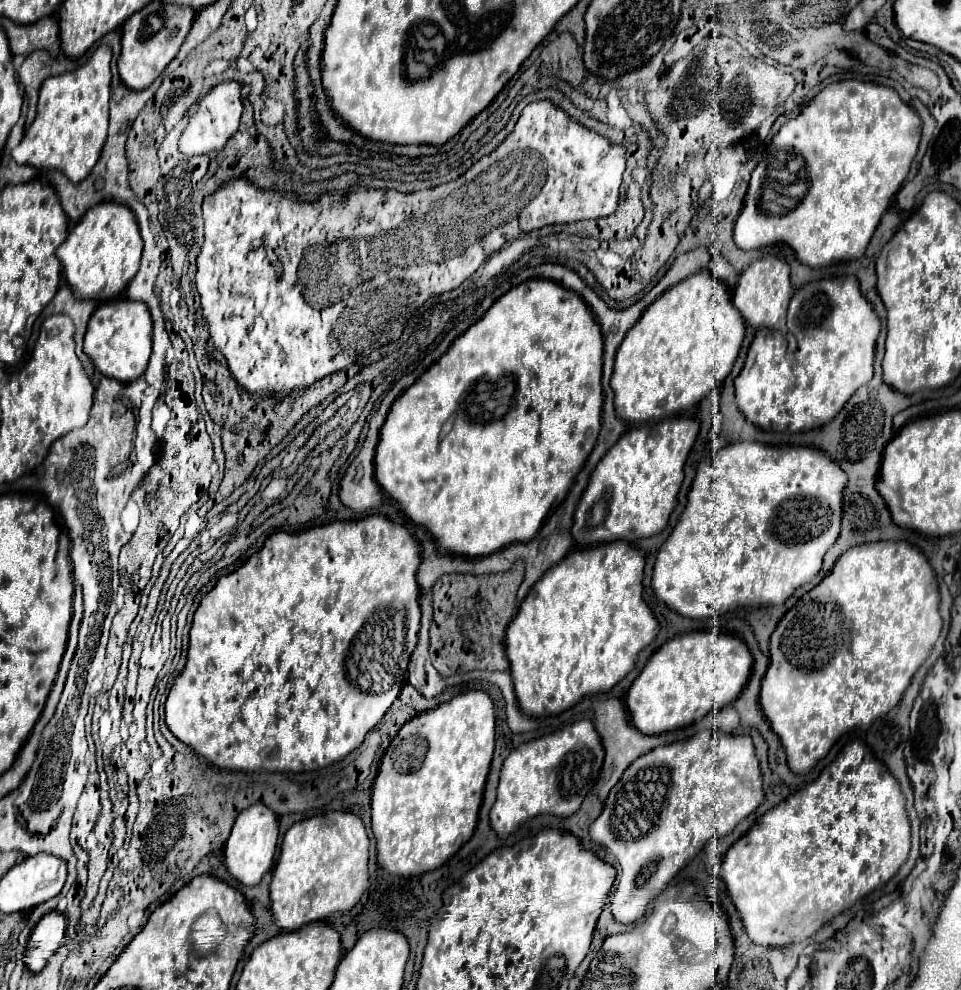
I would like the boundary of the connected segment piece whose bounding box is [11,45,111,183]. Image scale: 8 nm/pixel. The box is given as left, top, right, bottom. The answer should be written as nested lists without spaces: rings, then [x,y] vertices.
[[[101,45],[83,67],[43,81],[39,93],[37,117],[27,127],[23,141],[11,153],[17,163],[29,163],[39,169],[41,167],[61,169],[73,183],[79,183],[89,175],[107,139],[109,97],[111,97],[109,63],[111,63],[111,47]]]

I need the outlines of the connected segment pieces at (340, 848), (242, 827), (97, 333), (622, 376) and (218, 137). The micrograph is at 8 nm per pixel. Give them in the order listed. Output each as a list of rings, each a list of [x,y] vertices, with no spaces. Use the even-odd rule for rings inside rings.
[[[333,811],[329,815],[317,815],[303,819],[295,823],[283,839],[281,845],[281,855],[273,871],[273,881],[271,881],[271,911],[275,915],[275,923],[283,931],[295,931],[301,925],[313,923],[313,921],[325,921],[333,913],[347,913],[351,911],[363,893],[371,887],[369,871],[367,871],[367,855],[369,849],[369,837],[365,833],[363,821],[353,815],[353,813],[343,813],[343,811]],[[325,819],[331,819],[331,827],[323,827],[321,823]]]
[[[257,803],[253,807],[241,811],[233,825],[233,831],[225,843],[225,861],[227,861],[229,873],[243,885],[257,885],[261,881],[261,877],[275,863],[277,837],[279,837],[277,815],[269,807],[265,807],[263,803]]]
[[[117,299],[101,303],[91,315],[89,329],[85,333],[85,353],[95,363],[95,369],[105,377],[117,379],[121,383],[133,381],[141,377],[147,369],[153,345],[153,329],[151,315],[147,313],[147,305],[131,299]]]
[[[699,269],[699,273],[693,273],[679,285],[667,289],[667,293],[663,293],[645,309],[643,317],[627,333],[617,351],[617,365],[611,377],[617,417],[629,423],[643,423],[677,415],[683,409],[691,407],[713,387],[721,385],[731,373],[743,343],[743,335],[745,321],[741,313],[731,305],[729,293],[715,281],[709,269]]]
[[[221,81],[195,105],[197,111],[191,115],[183,135],[179,139],[181,153],[203,155],[203,153],[209,153],[209,151],[223,149],[225,141],[239,127],[239,119],[241,119],[241,113],[243,113],[243,101],[241,101],[243,95],[241,95],[241,91],[243,91],[243,83],[239,83],[239,81]]]

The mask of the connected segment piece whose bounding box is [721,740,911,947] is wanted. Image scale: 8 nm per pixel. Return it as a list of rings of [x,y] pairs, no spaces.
[[[862,741],[847,744],[839,758],[824,768],[817,781],[767,811],[727,851],[721,863],[721,877],[755,945],[777,947],[805,941],[861,897],[883,887],[907,861],[911,827],[899,781],[881,761],[875,761]]]

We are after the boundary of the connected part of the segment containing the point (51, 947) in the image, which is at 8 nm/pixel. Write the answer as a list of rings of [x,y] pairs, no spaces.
[[[59,911],[47,913],[37,923],[37,927],[29,937],[23,963],[33,973],[39,973],[47,965],[51,955],[55,955],[57,949],[65,943],[65,931],[67,931],[67,917]]]

